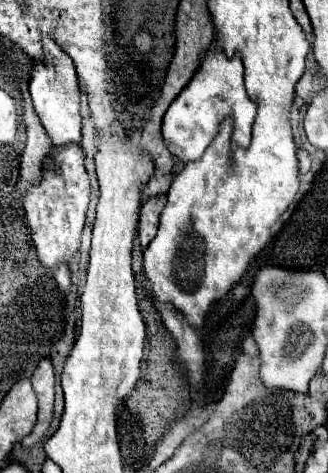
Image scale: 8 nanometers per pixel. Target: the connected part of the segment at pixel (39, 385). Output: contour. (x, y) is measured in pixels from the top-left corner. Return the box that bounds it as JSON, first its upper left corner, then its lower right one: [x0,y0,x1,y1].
[23,359,55,447]

